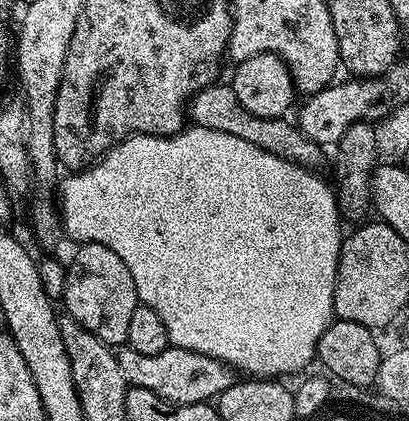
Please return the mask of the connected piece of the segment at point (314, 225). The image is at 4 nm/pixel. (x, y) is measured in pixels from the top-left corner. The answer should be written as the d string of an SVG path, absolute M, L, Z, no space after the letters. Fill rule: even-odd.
M195 124L183 128L181 133L173 133L170 137L157 137L155 133L136 133L118 142L104 159L66 175L70 177L61 178L62 228L67 234L82 233L83 242L107 245L112 251L116 251L116 255L120 255L120 259L124 259L128 271L132 271L132 283L136 283L139 302L152 307L152 311L156 311L156 315L164 319L171 346L223 361L242 375L276 379L282 375L280 373L294 373L297 369L304 368L310 360L313 362L320 335L324 335L331 321L335 320L334 288L338 278L338 254L342 251L344 233L338 230L340 212L335 190L330 185L326 186L318 175L304 165L285 161L244 139L236 139L236 135L224 135L224 131L212 131Z

